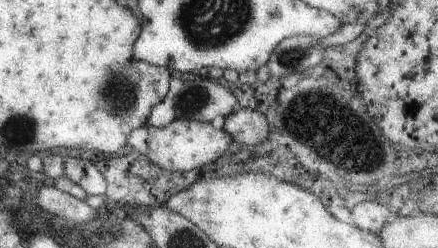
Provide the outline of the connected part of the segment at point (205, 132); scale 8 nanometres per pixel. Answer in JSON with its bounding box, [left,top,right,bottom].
[147,118,232,172]

